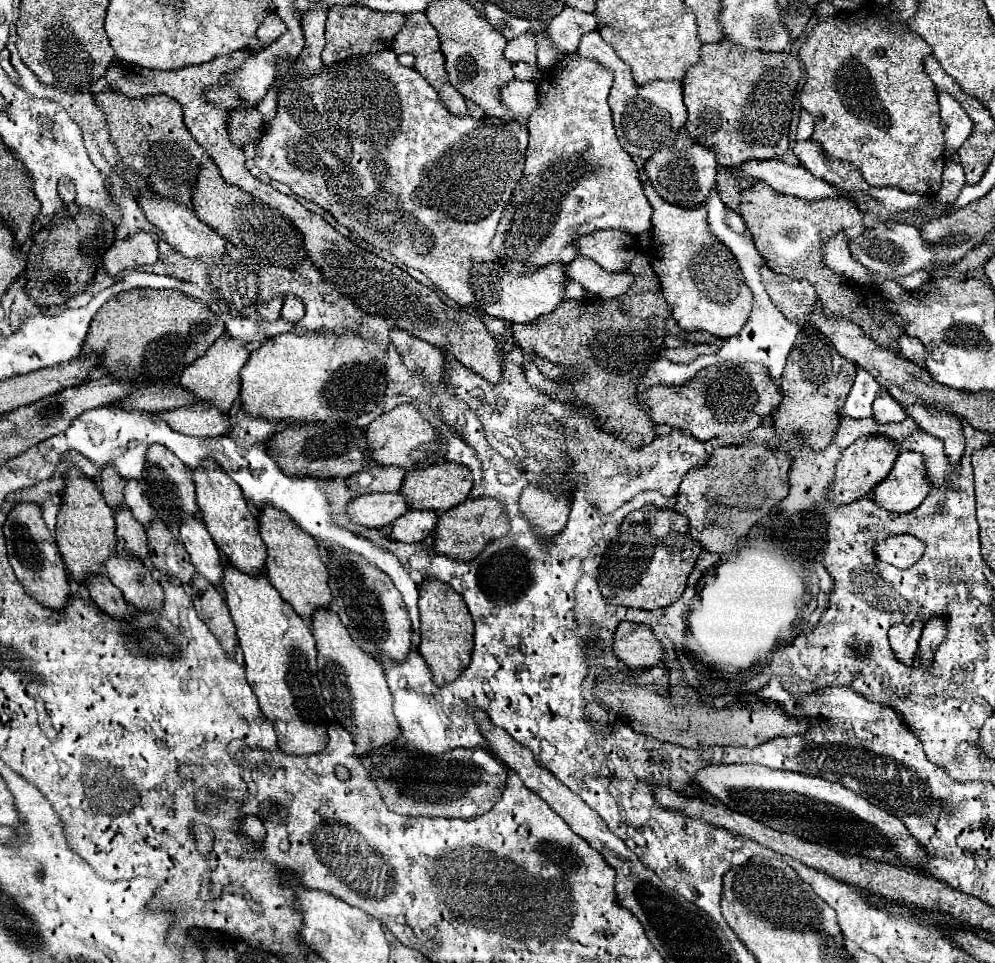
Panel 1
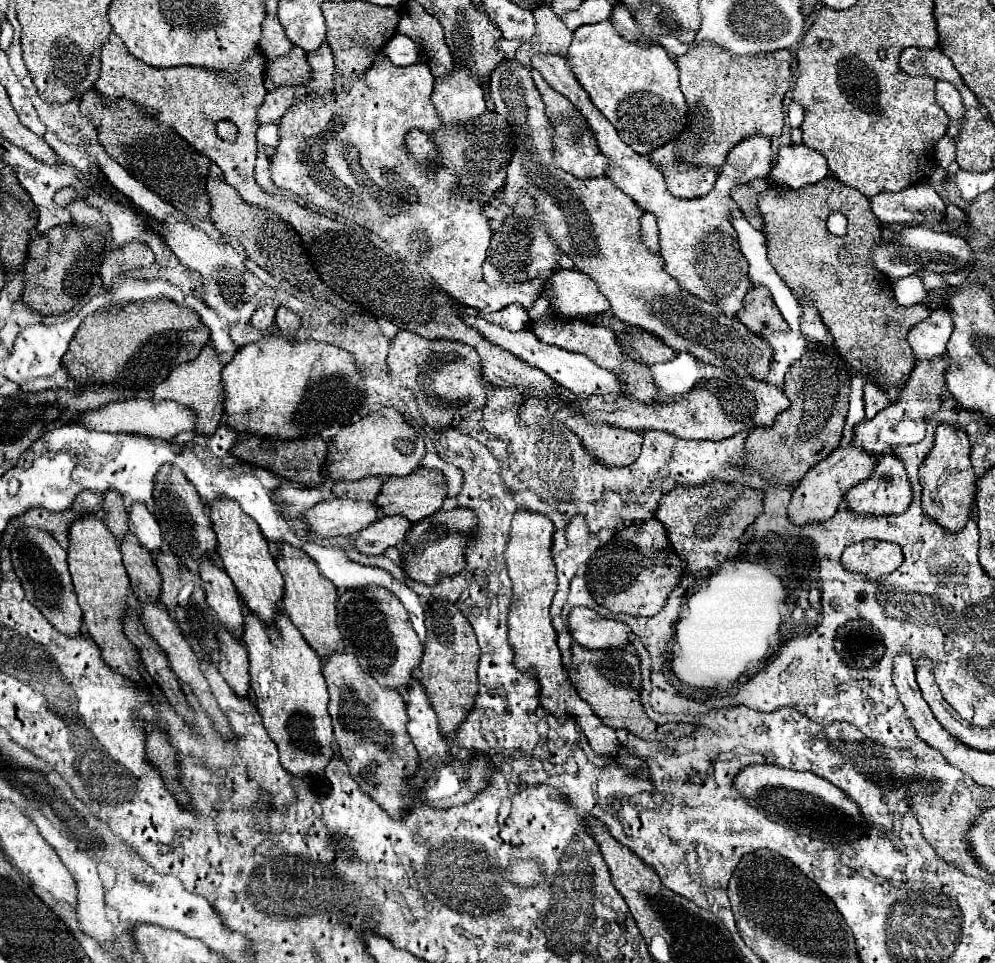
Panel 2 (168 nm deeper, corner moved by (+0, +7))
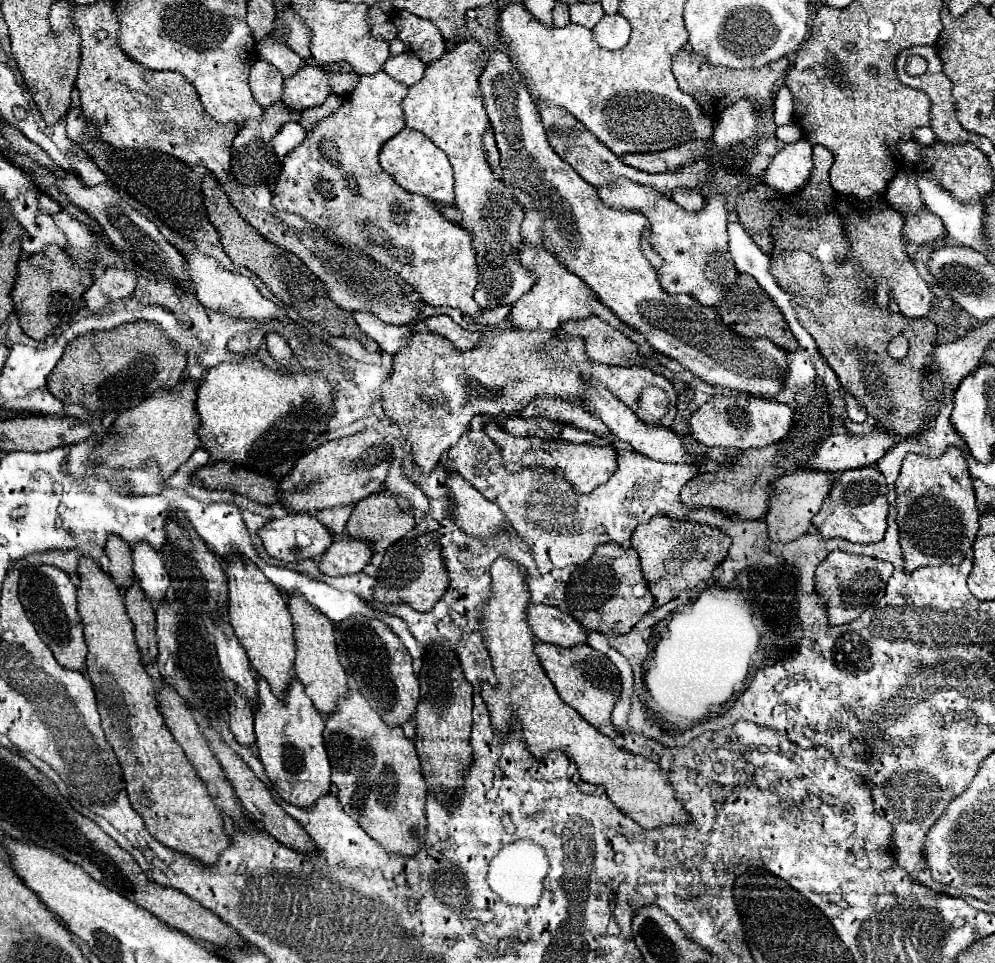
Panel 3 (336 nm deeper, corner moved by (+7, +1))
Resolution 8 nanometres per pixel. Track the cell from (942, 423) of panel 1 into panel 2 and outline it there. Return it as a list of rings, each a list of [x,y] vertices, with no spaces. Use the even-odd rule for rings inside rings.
[[[939,424],[935,432],[935,444],[927,454],[927,460],[923,460],[923,464],[919,466],[919,482],[923,486],[921,510],[923,514],[927,514],[927,518],[939,522],[939,526],[951,532],[963,530],[975,504],[977,476],[973,474],[969,454],[971,444],[967,440],[967,434],[949,424]]]

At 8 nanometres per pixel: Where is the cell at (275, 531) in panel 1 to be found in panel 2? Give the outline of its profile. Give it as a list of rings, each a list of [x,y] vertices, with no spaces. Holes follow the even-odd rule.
[[[289,544],[281,546],[277,556],[277,568],[285,580],[285,598],[283,598],[283,612],[289,616],[289,620],[299,628],[307,644],[313,646],[315,654],[319,654],[321,660],[327,660],[335,652],[343,652],[345,644],[341,640],[341,634],[337,630],[337,592],[327,578],[323,578],[315,566],[315,562],[305,556],[301,550],[291,548]]]

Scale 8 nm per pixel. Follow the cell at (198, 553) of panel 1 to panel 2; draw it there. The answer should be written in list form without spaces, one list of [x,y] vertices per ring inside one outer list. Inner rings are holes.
[[[203,558],[201,562],[201,580],[207,594],[207,604],[215,610],[219,622],[225,626],[231,636],[241,640],[243,636],[243,608],[239,602],[239,594],[231,582],[231,578],[219,566],[213,566],[213,560]]]

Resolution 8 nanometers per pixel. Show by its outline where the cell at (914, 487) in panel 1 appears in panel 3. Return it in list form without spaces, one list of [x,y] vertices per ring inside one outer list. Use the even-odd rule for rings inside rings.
[[[856,468],[846,470],[836,476],[836,482],[832,486],[832,492],[820,512],[816,514],[814,524],[822,532],[824,538],[848,538],[860,544],[876,542],[884,538],[884,532],[888,528],[888,486],[884,474],[874,468]]]

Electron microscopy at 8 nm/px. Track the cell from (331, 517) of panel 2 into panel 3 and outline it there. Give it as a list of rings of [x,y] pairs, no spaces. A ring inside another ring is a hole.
[[[304,512],[288,514],[280,520],[270,520],[258,534],[264,542],[266,552],[282,562],[298,562],[302,558],[320,558],[320,554],[324,554],[330,548],[330,544],[334,544],[336,540],[336,536],[332,536],[332,532],[324,524],[320,524],[314,516]]]

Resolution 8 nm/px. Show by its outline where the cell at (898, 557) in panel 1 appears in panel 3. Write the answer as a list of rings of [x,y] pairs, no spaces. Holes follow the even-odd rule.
[[[842,550],[830,552],[828,558],[816,568],[816,590],[824,596],[824,604],[828,606],[828,622],[834,626],[852,622],[860,612],[866,610],[862,606],[876,604],[884,596],[892,572],[894,566],[884,560],[848,554]]]

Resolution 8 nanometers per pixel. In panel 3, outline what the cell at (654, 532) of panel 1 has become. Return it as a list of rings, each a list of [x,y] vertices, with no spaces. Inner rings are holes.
[[[606,542],[596,548],[594,556],[572,572],[566,590],[566,604],[572,616],[588,632],[628,632],[628,628],[632,628],[654,606],[654,596],[650,592],[648,580],[642,574],[638,552],[634,548],[624,550],[616,542]]]

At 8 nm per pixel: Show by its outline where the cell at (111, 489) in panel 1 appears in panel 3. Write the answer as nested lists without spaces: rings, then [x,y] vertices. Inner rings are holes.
[[[108,534],[108,540],[106,540],[106,556],[110,560],[108,572],[114,576],[116,584],[120,588],[130,586],[130,580],[134,578],[130,546],[126,546],[126,542],[122,538],[118,538],[114,534]]]

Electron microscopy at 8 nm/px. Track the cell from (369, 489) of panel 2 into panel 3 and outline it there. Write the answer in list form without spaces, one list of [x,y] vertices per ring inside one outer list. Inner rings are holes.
[[[354,504],[324,508],[324,510],[316,512],[316,518],[318,518],[324,526],[328,526],[334,534],[340,534],[340,532],[344,530],[344,526],[346,526],[346,522],[348,522],[352,510],[354,510]]]

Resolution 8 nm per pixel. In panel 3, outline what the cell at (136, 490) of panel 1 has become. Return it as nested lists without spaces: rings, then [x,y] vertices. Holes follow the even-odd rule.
[[[140,542],[132,546],[132,560],[134,560],[134,574],[138,576],[146,596],[156,602],[162,600],[168,592],[170,576],[158,552],[148,542]]]

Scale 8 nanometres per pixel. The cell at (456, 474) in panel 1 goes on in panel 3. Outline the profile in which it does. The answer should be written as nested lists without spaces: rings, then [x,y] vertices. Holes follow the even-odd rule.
[[[376,492],[364,500],[360,500],[346,524],[346,530],[352,538],[366,538],[374,542],[374,552],[384,552],[390,544],[404,538],[416,526],[414,516],[408,510],[400,508],[398,498],[392,492]]]

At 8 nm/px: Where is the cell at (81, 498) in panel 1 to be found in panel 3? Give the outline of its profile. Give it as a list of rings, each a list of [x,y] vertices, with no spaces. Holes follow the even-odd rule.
[[[80,556],[78,562],[78,614],[84,626],[84,640],[88,644],[88,658],[86,658],[86,674],[96,690],[98,698],[98,712],[102,716],[102,728],[108,736],[108,744],[116,752],[122,774],[126,780],[126,790],[128,798],[132,800],[132,806],[136,806],[136,812],[142,814],[146,828],[150,830],[156,840],[166,844],[172,850],[190,854],[204,864],[214,864],[216,856],[228,846],[228,834],[224,832],[224,822],[214,806],[206,784],[196,776],[196,770],[184,756],[184,750],[178,746],[174,736],[164,724],[164,718],[158,712],[156,706],[156,690],[154,682],[148,676],[148,672],[142,666],[140,660],[140,650],[134,640],[134,626],[126,614],[126,604],[122,596],[122,588],[114,582],[114,578],[104,572],[90,556]]]

